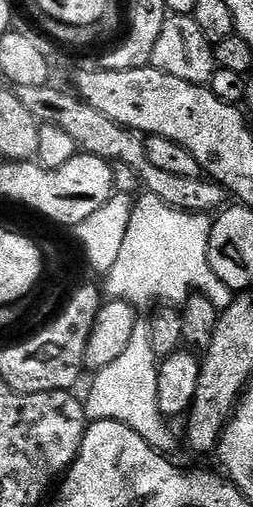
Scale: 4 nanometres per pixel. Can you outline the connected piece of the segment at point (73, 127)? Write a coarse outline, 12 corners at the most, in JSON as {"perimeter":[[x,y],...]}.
{"perimeter":[[18,86],[27,112],[63,128],[80,153],[135,168],[163,204],[212,215],[218,182],[162,172],[134,131],[76,93]]}

